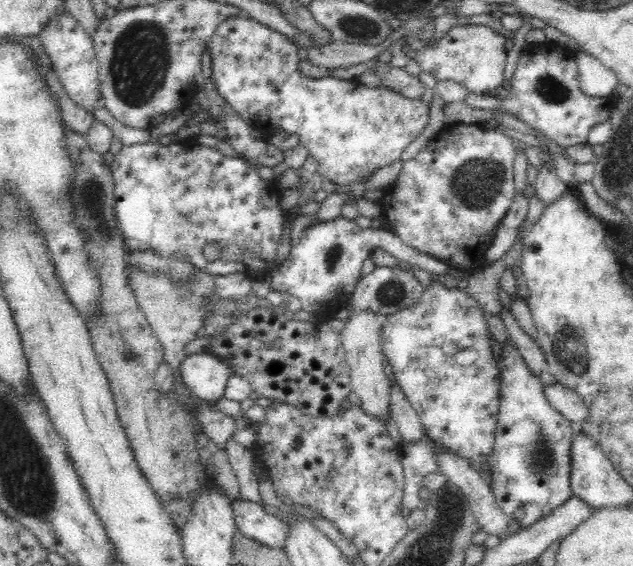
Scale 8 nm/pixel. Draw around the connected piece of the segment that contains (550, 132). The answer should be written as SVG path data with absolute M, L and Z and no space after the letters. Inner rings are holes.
M545 41L525 49L510 82L512 89L507 99L499 100L497 97L492 100L481 93L468 93L462 102L473 109L504 107L562 147L588 143L590 129L610 118L610 111L605 108L605 97L591 97L583 92L573 53L557 42Z

